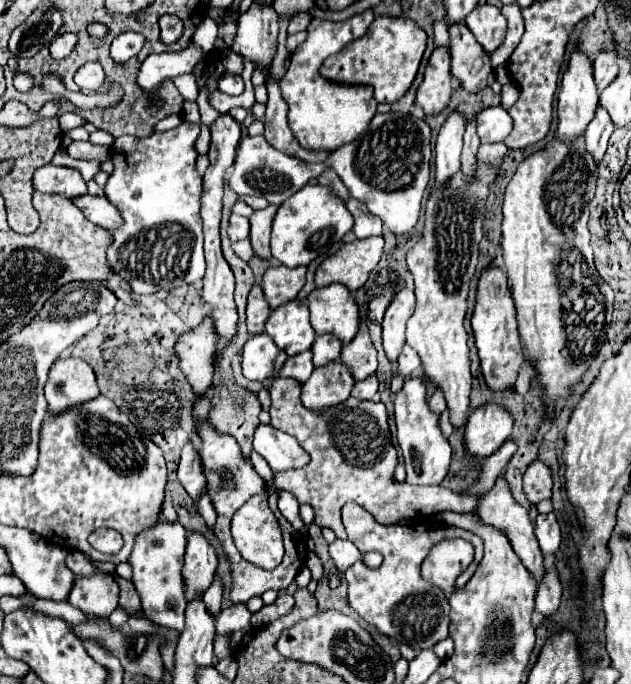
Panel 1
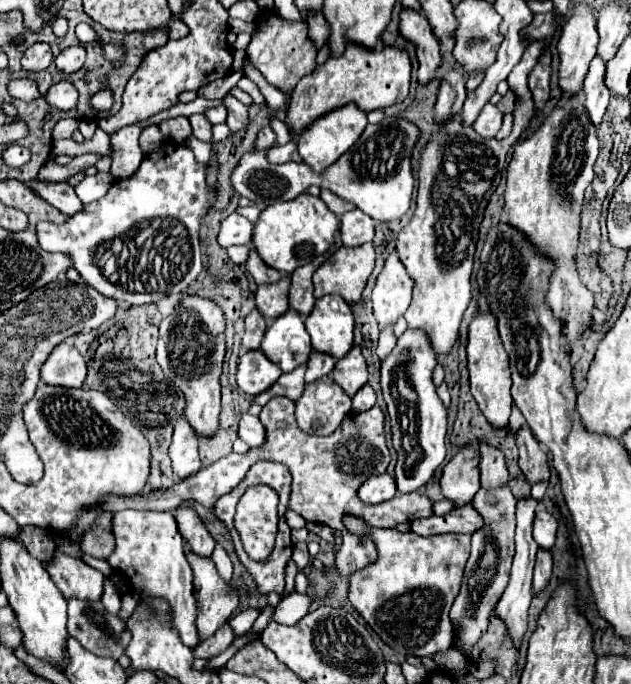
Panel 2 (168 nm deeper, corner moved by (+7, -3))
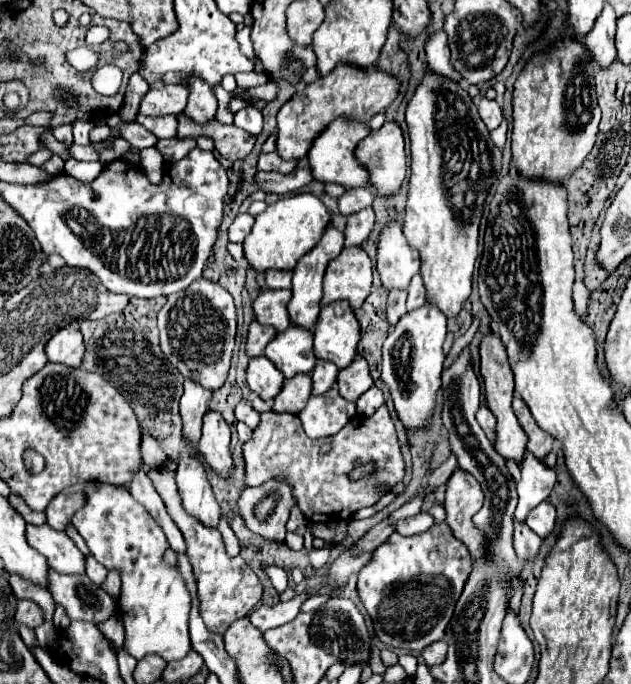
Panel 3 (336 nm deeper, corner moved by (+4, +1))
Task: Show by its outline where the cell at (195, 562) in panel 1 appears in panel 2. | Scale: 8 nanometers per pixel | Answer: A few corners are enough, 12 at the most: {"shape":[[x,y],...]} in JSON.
{"shape":[[176,508],[178,530],[202,558],[216,542],[192,508]]}

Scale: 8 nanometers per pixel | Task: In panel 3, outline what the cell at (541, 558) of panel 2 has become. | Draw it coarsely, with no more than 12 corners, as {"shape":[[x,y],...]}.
{"shape":[[513,520],[513,548],[521,560],[539,552],[541,538]]}

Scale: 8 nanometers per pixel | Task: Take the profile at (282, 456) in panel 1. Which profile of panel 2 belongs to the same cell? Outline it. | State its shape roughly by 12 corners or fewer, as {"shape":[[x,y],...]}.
{"shape":[[248,412],[240,420],[238,436],[258,448],[266,442],[266,428]]}

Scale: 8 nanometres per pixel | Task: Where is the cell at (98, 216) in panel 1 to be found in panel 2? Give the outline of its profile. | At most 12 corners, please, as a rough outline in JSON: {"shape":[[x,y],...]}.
{"shape":[[30,182],[46,202],[66,216],[84,202],[66,182]]}

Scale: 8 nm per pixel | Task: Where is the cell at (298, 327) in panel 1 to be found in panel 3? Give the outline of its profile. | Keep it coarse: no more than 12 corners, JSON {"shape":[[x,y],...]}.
{"shape":[[291,324],[265,356],[285,378],[317,362],[313,334]]}

